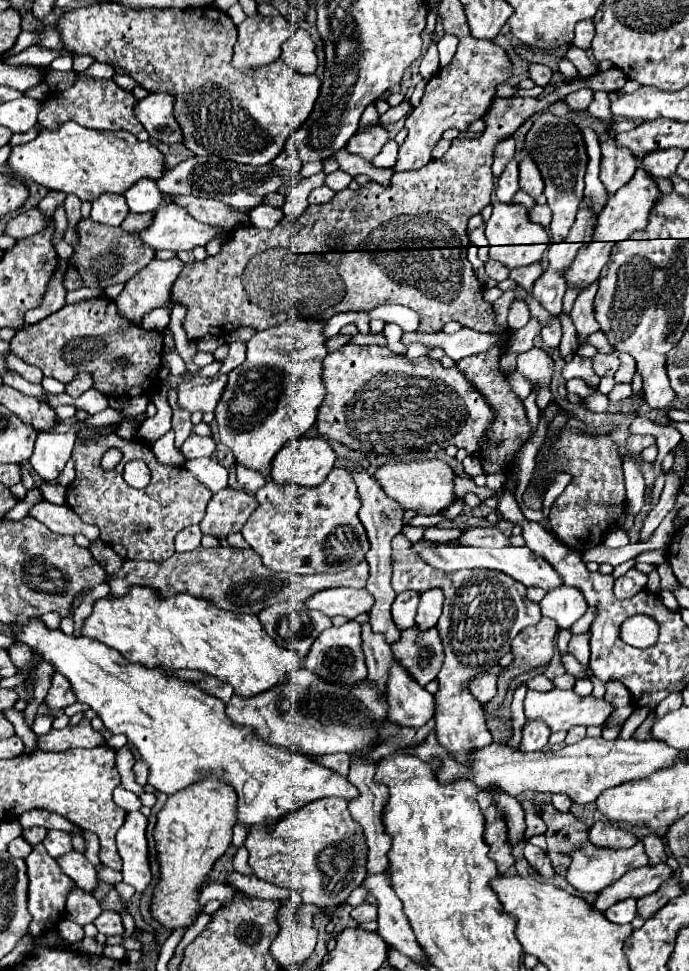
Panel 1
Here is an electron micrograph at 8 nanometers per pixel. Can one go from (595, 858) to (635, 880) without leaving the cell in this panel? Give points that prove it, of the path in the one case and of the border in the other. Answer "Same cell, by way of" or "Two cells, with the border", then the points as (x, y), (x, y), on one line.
Two cells, with the border (597, 894), (601, 893), (604, 889), (610, 888), (610, 885), (613, 885), (631, 870), (638, 870), (644, 867), (644, 864), (649, 864)

